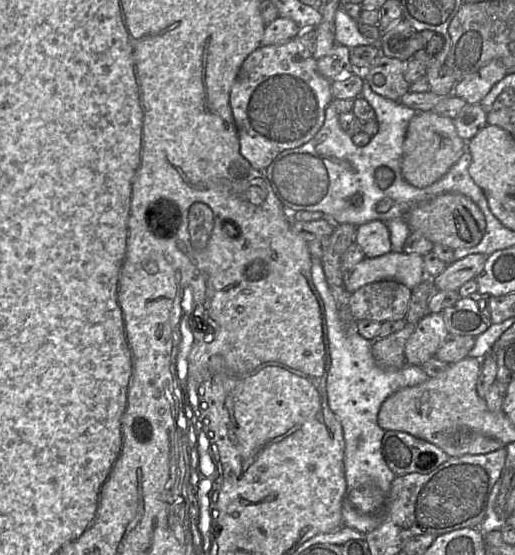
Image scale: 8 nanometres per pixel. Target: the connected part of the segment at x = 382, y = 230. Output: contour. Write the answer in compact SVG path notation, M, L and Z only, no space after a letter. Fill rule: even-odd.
M372 220L357 227L355 243L366 258L375 258L391 251L390 233L387 224Z

